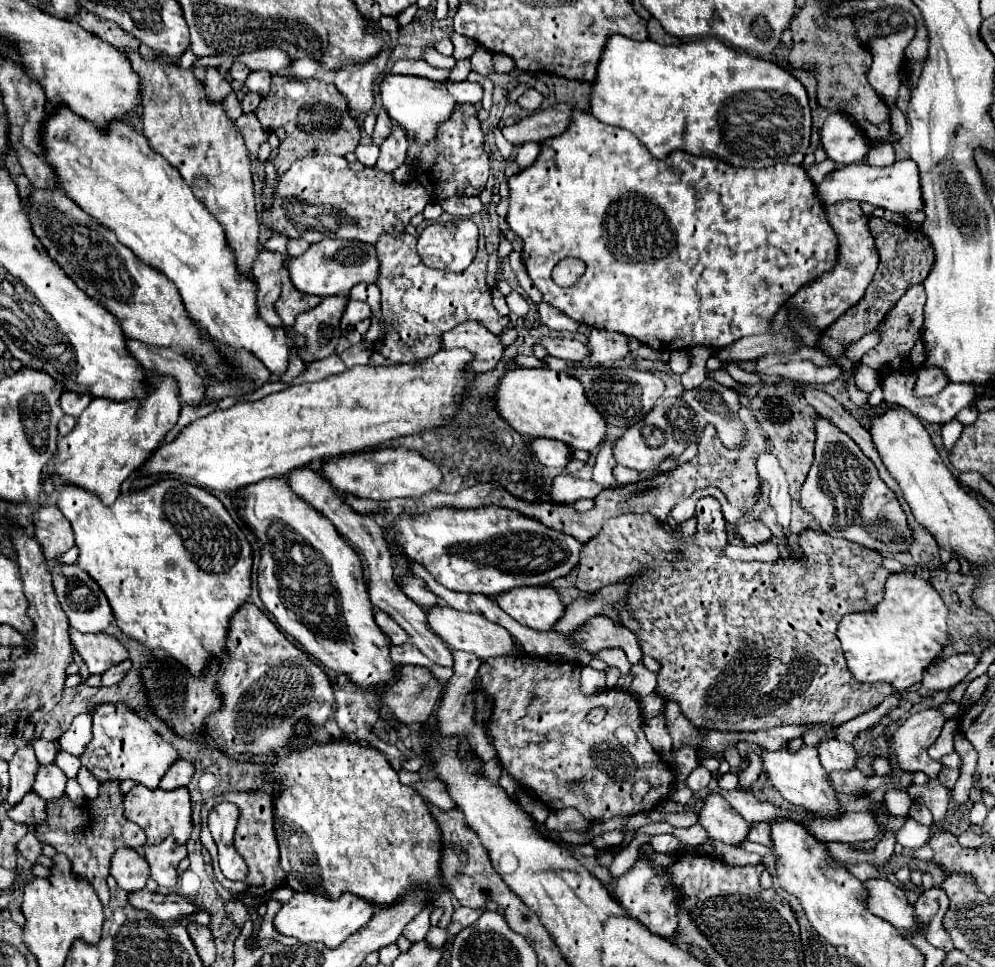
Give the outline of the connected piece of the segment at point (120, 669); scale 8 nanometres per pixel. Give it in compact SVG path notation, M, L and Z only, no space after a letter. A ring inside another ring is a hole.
M124 660L124 662L116 664L116 666L110 666L102 674L102 686L114 686L114 684L118 684L124 678L124 674L128 672L128 668L130 668L130 660Z

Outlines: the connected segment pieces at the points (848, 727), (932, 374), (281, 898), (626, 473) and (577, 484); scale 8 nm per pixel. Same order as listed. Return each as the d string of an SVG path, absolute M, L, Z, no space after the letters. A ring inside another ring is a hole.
M896 694L888 696L878 708L839 725L834 731L834 738L852 744L859 732L866 730L870 726L877 725L881 717L890 712L890 708L898 706L898 702L900 700L898 700Z
M926 362L918 372L914 394L918 398L928 398L928 396L938 394L946 384L948 384L948 378L944 378L944 374L936 366Z
M280 886L280 890L276 890L274 896L278 896L278 902L282 904L274 918L274 928L280 934L294 936L306 944L322 942L324 946L336 948L342 942L346 942L352 934L356 934L362 926L366 926L366 922L370 922L370 918L374 916L372 902L366 902L364 898L354 896L350 892L344 892L338 900L328 900L322 894L312 894L310 890L296 892L290 886Z
M624 466L614 468L614 476L620 484L632 484L632 482L638 480L638 472L632 470L632 468L624 468Z
M558 474L552 480L548 496L554 502L570 504L570 502L576 502L580 498L596 498L600 492L602 492L600 484L596 484L592 480L580 480L580 478L574 478L570 474Z

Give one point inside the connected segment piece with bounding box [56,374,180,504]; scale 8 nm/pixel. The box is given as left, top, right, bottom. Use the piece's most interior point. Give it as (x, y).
(110, 439)

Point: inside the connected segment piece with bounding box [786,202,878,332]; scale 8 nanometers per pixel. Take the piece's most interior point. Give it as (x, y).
(821, 303)

